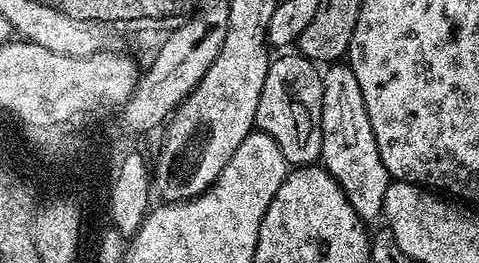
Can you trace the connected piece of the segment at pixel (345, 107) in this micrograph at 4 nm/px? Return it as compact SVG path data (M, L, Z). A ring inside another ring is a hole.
M337 61L325 66L322 71L322 149L319 162L324 170L338 181L338 185L346 193L346 201L365 221L380 219L384 213L384 198L390 182L386 165L382 165L382 157L378 153L378 141L374 141L374 129L370 129L370 117L366 117L366 105L362 101L362 89L358 86L358 77L348 68L347 62Z

